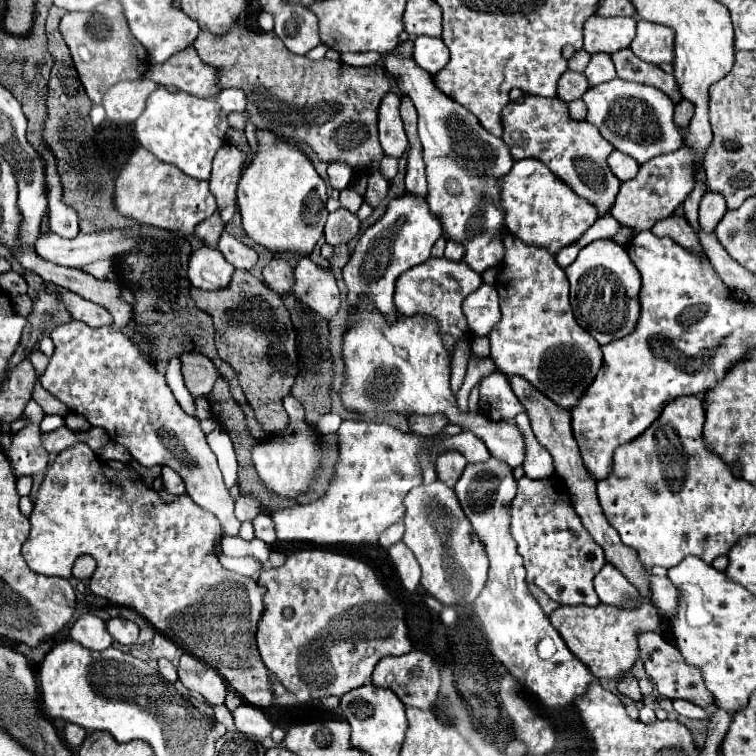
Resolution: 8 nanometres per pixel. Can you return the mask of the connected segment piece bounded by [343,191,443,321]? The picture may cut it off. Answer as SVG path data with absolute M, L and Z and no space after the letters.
M405 191L405 195L391 199L383 217L363 231L351 259L343 267L343 279L349 289L349 305L353 305L359 295L367 293L373 297L375 307L385 313L389 321L393 321L397 315L393 305L397 277L407 269L427 261L431 247L439 237L443 237L443 225L439 221L439 215L431 213L425 197L415 197L413 193Z

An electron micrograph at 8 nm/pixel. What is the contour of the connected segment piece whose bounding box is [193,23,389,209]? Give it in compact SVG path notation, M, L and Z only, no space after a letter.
M235 23L225 35L213 35L207 29L201 29L193 45L205 63L217 67L221 87L239 87L245 91L247 111L257 129L267 129L273 131L273 135L277 137L291 139L297 143L307 143L311 151L319 157L319 161L325 163L345 161L347 165L353 165L353 169L367 173L369 176L364 199L373 209L378 207L381 199L385 199L389 185L379 171L379 161L383 159L383 151L377 139L377 109L381 97L389 91L389 81L385 77L385 67L383 67L385 55L381 55L379 63L369 67L351 67L341 61L329 61L329 59L309 61L303 55L289 53L289 49L285 49L283 41L275 35L275 31L253 33L245 29L241 23Z

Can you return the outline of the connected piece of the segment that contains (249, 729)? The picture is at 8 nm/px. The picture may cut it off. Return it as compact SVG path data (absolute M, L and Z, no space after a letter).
M249 703L239 705L233 711L233 719L235 719L237 731L241 731L245 735L251 735L251 737L257 737L257 739L265 739L273 731L273 725L265 717L265 713L259 707L249 705Z

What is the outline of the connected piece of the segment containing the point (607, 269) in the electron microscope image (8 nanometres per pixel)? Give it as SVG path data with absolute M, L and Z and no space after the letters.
M599 239L585 245L577 259L565 269L571 283L571 307L577 323L595 337L599 345L607 345L615 339L623 339L637 327L639 321L639 291L641 275L629 259L625 245L613 239Z

